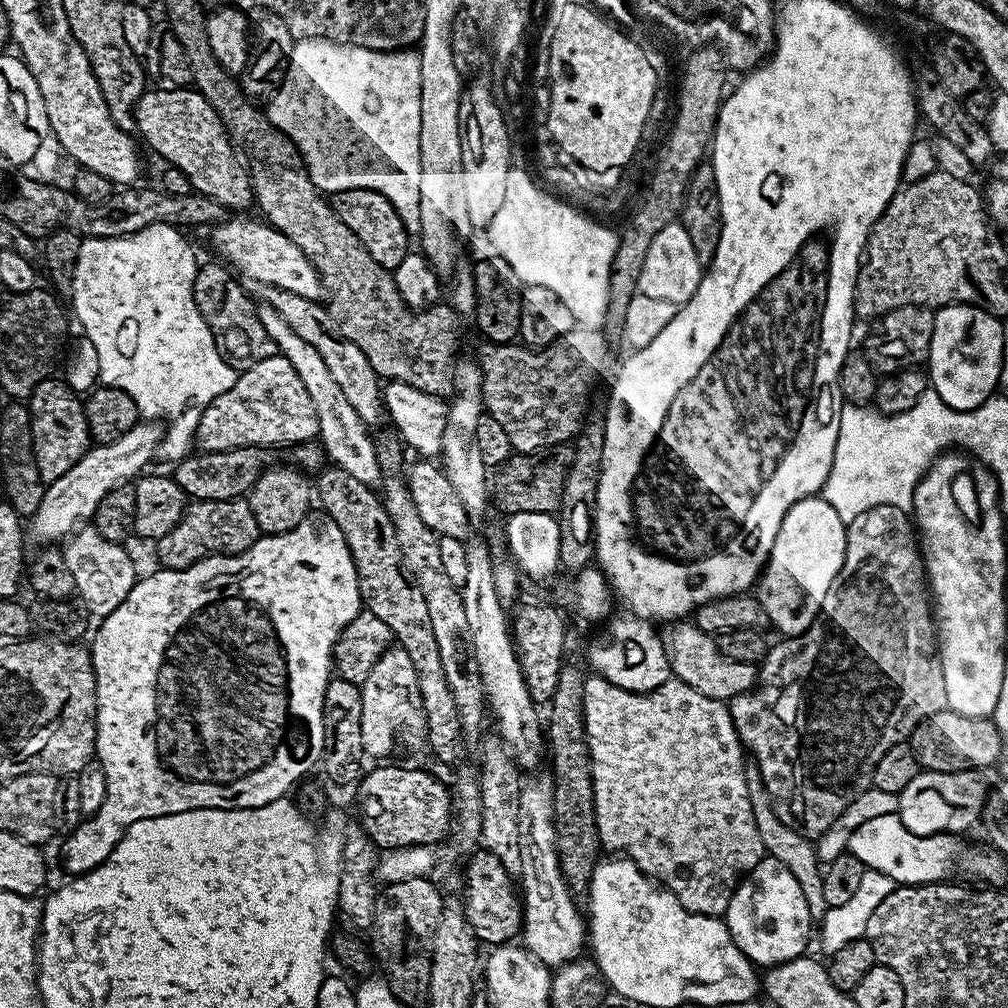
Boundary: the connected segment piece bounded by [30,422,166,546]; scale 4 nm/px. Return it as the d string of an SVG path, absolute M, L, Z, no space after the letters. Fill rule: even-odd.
M138 422L130 430L126 430L122 438L109 444L89 447L88 452L82 454L82 458L78 458L78 462L74 462L74 466L70 466L66 474L62 474L62 478L51 481L45 487L42 506L38 506L38 510L30 518L31 539L33 536L37 545L48 546L71 537L81 525L91 521L102 498L106 498L110 490L131 485L147 469L144 467L151 460L153 462L165 429L165 425L160 422Z

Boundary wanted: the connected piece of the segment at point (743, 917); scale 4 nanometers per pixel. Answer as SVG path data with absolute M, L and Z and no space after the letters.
M765 855L763 860L750 869L747 876L737 884L734 894L730 898L730 906L726 913L726 923L732 941L742 950L742 954L753 965L771 966L790 962L794 958L805 955L809 951L808 939L814 936L814 917L810 914L810 906L806 906L806 894L802 894L802 886L798 886L798 878L782 866L782 862L773 856Z

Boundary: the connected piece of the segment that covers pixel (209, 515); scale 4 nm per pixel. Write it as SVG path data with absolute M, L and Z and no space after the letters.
M247 499L238 500L198 500L189 503L184 509L182 518L162 539L155 541L156 556L160 559L158 562L160 568L169 568L170 570L182 570L188 568L194 562L206 559L207 556L237 556L239 552L250 550L254 542L260 539L262 533L258 522L254 522L254 510L250 510Z

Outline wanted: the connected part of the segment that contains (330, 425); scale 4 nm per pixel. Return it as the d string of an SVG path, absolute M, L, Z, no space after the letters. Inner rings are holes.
M261 303L257 307L256 313L262 326L266 326L266 334L270 334L270 338L274 338L277 353L286 357L290 366L294 366L294 374L298 374L298 378L302 378L302 386L306 386L306 394L310 394L312 408L320 419L318 440L327 459L335 467L349 471L358 478L359 482L371 486L379 485L382 473L376 453L376 440L368 433L371 432L369 425L364 424L362 418L358 418L354 406L350 406L346 394L342 394L342 386L338 386L338 382L334 382L334 377L326 367L322 354L318 354L318 350L314 350L314 346L310 346L310 342L298 338L298 334L294 334L294 330L290 330L290 326L286 326L286 318L282 318L282 314L278 314L278 310L274 310L269 304Z

